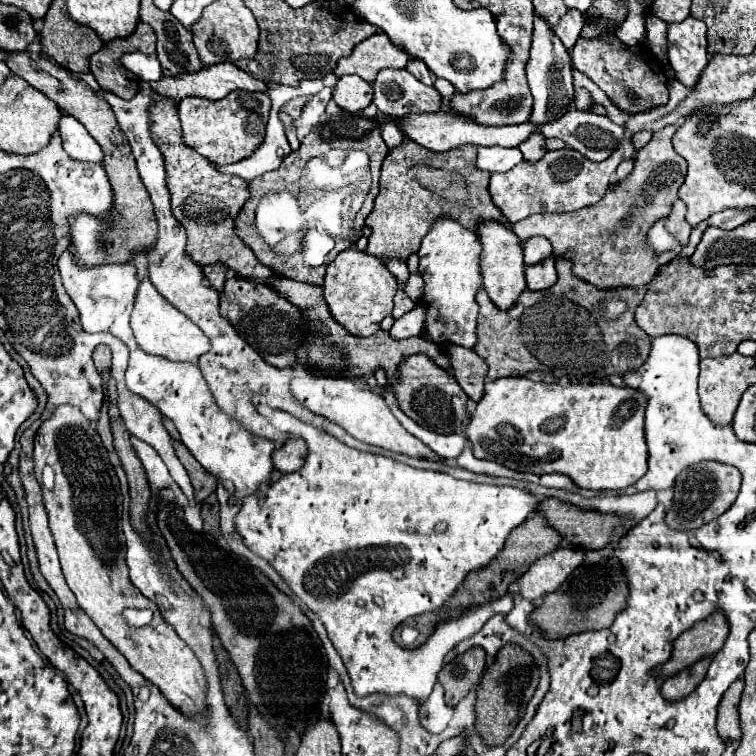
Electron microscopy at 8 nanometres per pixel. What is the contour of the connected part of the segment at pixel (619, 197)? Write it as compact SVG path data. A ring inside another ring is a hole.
M668 125L660 133L654 133L648 145L636 153L632 173L624 181L618 181L614 187L610 187L596 205L584 207L572 213L538 213L538 215L526 217L512 225L514 233L522 241L530 239L532 235L544 235L552 243L554 257L572 261L572 273L578 279L592 283L600 289L646 287L656 275L660 263L656 257L652 257L650 249L644 249L644 233L648 233L648 229L656 223L656 219L662 219L672 211L672 205L678 199L678 189L686 179L686 161L672 147L674 133L676 133L674 125Z

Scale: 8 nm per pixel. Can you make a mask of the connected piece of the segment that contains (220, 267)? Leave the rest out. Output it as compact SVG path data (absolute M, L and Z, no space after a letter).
M212 263L212 265L206 265L204 267L204 275L208 277L208 281L210 281L210 285L214 287L214 289L222 289L224 287L224 283L226 283L226 271L228 271L228 267L224 265L224 263Z

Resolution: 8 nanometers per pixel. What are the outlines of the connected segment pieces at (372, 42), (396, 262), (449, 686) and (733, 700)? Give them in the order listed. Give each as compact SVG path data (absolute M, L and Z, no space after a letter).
M376 33L368 39L364 39L362 43L358 43L350 57L340 59L334 73L338 77L360 75L362 79L372 83L380 69L406 67L408 59L410 59L408 53L402 47L392 45L392 41L388 39L386 33Z
M382 257L384 265L388 267L388 271L398 279L398 283L406 283L410 277L410 269L406 265L406 261L398 259L398 257Z
M472 647L442 667L438 681L446 689L448 705L458 705L468 695L468 691L480 681L484 671L484 659L486 651L482 647Z
M736 679L724 693L718 705L718 733L722 739L740 739L740 713L738 705L744 691L744 679Z

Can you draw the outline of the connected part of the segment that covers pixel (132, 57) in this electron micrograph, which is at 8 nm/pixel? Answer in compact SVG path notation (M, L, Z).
M128 53L122 57L122 63L126 65L128 71L136 73L136 77L144 81L156 81L162 77L162 69L156 57L148 57L142 53Z

